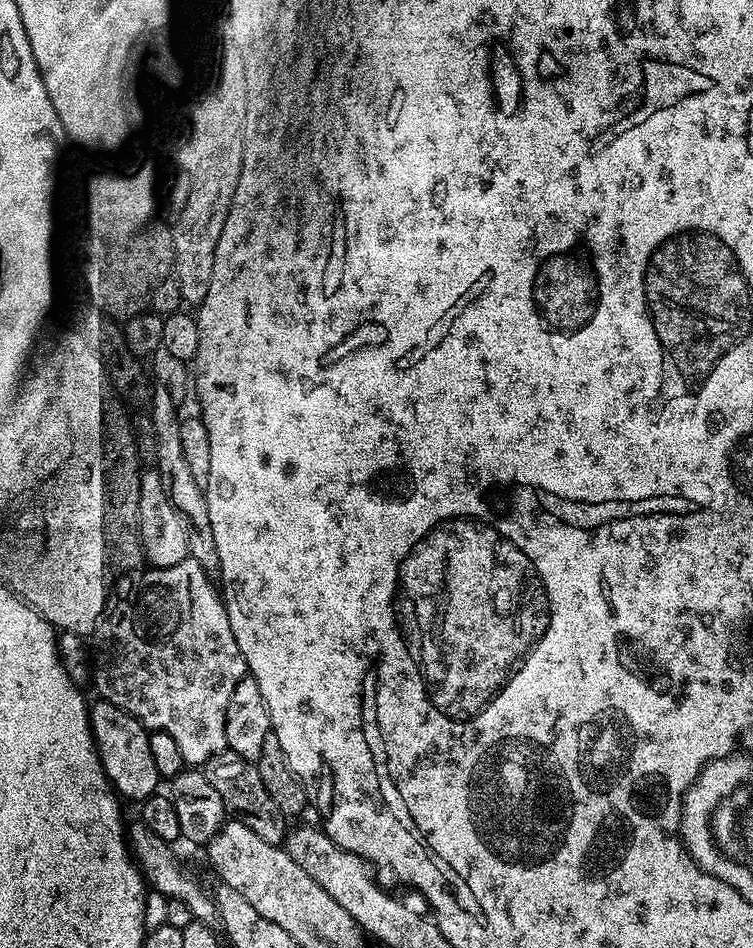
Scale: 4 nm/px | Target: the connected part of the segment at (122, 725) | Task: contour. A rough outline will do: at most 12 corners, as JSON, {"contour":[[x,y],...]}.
{"contour":[[123,708],[97,714],[94,734],[122,796],[160,788],[149,729]]}

